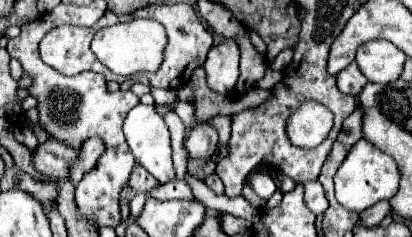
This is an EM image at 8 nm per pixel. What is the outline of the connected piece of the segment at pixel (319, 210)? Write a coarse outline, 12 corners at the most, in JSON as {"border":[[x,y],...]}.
{"border":[[319,180],[305,186],[305,204],[317,216],[329,208]]}

